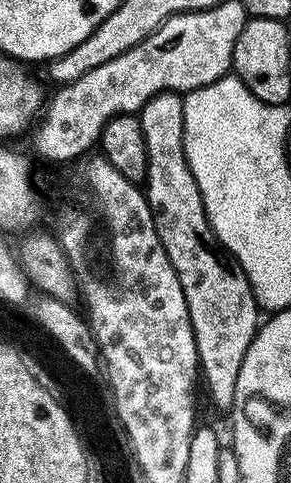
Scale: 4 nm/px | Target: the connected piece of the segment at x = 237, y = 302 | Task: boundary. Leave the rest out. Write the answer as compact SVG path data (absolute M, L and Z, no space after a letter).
M172 90L157 94L145 102L139 117L147 152L143 193L153 209L163 252L167 252L171 268L175 268L175 276L179 276L187 300L197 345L199 378L210 400L219 409L229 412L233 409L243 356L247 356L247 348L251 348L251 340L259 329L257 298L243 268L233 261L209 223L199 184L195 184L185 155L184 97Z

